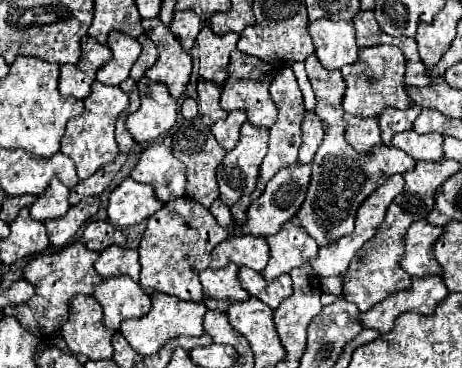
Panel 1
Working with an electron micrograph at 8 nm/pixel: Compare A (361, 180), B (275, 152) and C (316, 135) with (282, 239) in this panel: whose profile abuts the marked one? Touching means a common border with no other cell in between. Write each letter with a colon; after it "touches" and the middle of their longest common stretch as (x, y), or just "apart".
A: touches (307, 233)
B: apart
C: apart

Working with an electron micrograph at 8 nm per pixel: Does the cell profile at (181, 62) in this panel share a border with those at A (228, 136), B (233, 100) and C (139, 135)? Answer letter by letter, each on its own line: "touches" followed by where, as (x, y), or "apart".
A: apart
B: apart
C: touches (165, 87)

